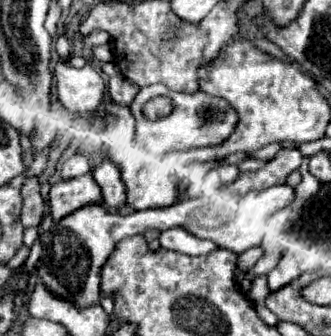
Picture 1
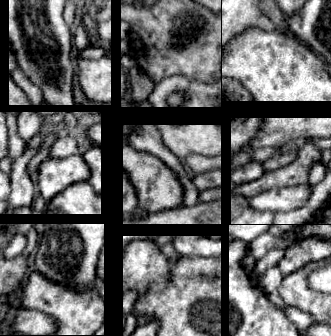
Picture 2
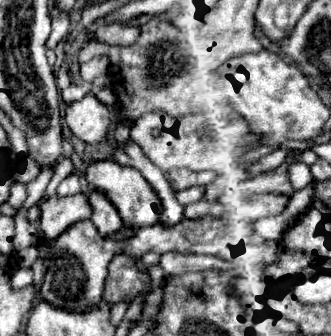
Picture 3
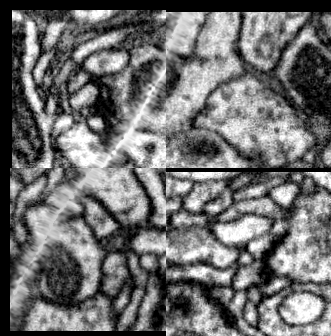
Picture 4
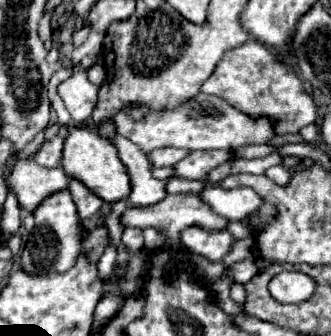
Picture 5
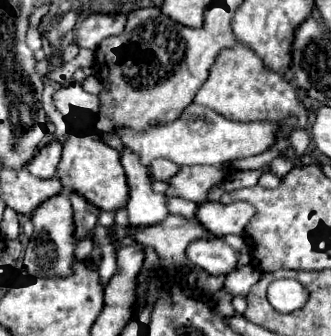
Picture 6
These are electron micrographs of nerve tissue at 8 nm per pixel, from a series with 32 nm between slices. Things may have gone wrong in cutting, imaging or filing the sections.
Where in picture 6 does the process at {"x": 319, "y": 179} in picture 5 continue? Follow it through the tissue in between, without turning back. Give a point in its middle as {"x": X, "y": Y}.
{"x": 303, "y": 224}

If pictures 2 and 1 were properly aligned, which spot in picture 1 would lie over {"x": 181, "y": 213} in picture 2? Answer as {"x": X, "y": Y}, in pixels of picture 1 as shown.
{"x": 168, "y": 211}

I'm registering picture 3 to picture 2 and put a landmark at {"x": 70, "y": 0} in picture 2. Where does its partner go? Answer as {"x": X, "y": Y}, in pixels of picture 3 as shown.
{"x": 52, "y": 40}

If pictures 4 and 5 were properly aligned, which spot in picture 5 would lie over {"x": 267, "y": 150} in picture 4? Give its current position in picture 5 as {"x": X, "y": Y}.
{"x": 273, "y": 119}

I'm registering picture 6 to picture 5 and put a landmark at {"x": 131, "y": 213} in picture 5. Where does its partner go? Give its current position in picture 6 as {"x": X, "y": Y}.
{"x": 131, "y": 226}

